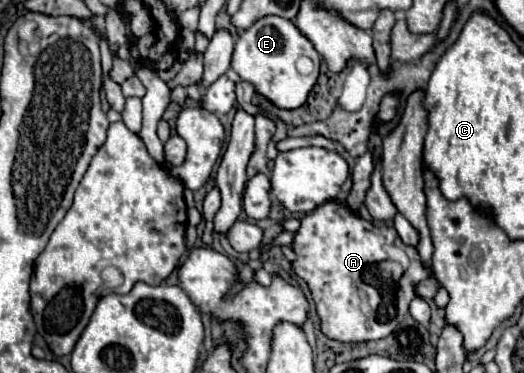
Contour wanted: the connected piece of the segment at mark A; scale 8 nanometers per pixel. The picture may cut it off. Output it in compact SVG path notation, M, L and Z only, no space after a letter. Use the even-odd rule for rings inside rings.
M344 202L322 204L322 208L316 208L314 212L302 216L300 228L294 232L292 250L296 254L296 260L292 262L292 270L310 288L320 318L322 334L338 342L368 342L368 340L380 340L390 336L408 314L408 304L416 296L414 286L430 276L430 272L418 260L418 252L414 252L414 246L402 244L398 232L392 226L384 226L384 224L376 226L360 218ZM392 246L402 250L404 256L408 258L404 260L404 272L392 272L390 268Z

